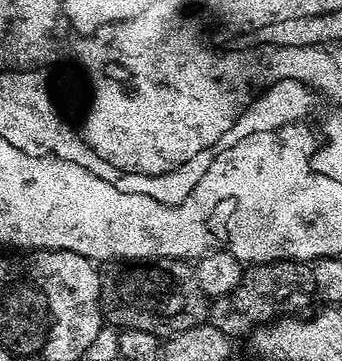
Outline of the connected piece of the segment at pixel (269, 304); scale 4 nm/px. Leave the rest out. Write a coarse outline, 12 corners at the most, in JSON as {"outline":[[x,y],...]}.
{"outline":[[299,260],[251,265],[208,320],[230,338],[312,300]]}

